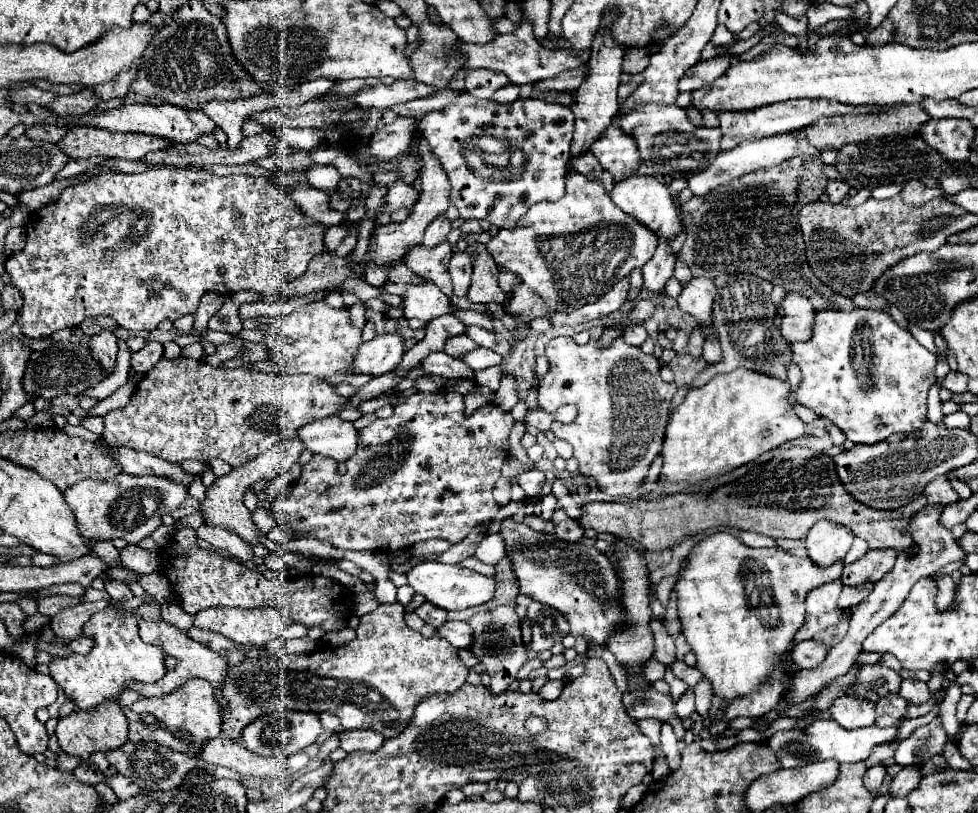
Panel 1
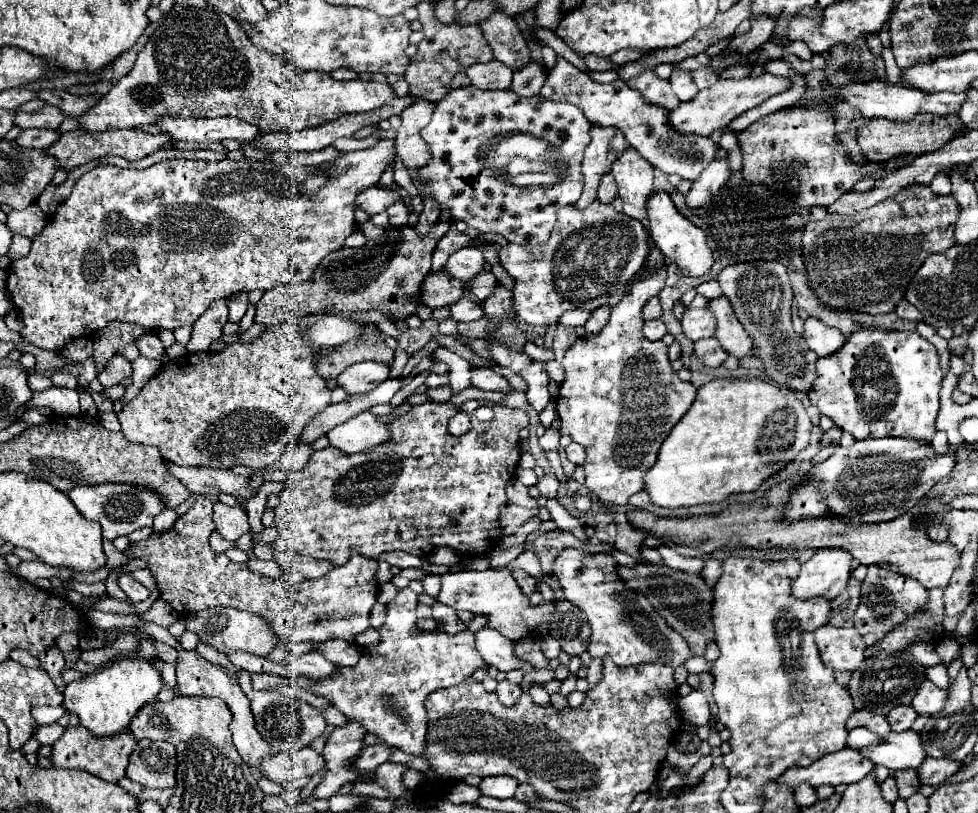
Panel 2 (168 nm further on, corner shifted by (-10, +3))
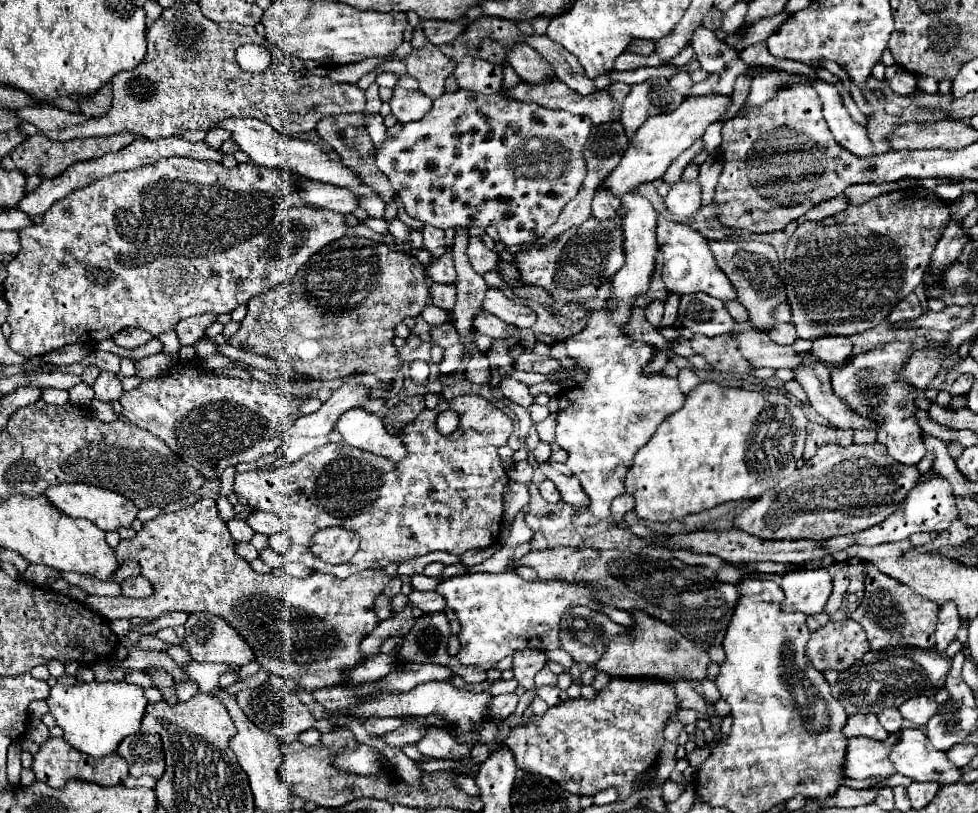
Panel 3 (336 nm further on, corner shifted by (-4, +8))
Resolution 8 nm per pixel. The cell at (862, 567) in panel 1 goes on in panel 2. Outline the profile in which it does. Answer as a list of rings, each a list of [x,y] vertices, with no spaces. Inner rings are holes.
[[[868,566],[868,574],[862,580],[862,596],[854,616],[854,628],[860,632],[864,642],[872,646],[880,638],[884,638],[884,634],[890,632],[894,626],[904,622],[906,616],[920,610],[926,598],[928,598],[928,590],[920,586],[920,582],[912,578],[904,578],[904,574],[892,574],[892,570],[884,570],[880,566]]]

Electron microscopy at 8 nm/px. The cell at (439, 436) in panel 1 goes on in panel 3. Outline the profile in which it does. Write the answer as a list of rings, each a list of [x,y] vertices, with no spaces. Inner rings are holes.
[[[460,395],[452,401],[438,403],[436,409],[424,409],[414,423],[410,423],[402,435],[408,449],[404,461],[394,463],[386,457],[378,457],[348,445],[328,443],[314,449],[282,469],[236,473],[234,493],[248,499],[248,505],[258,511],[270,511],[286,521],[286,533],[292,539],[292,547],[286,555],[290,563],[304,563],[320,573],[334,577],[348,577],[366,569],[384,569],[388,563],[402,563],[432,551],[448,551],[460,555],[468,549],[484,549],[496,543],[502,527],[502,495],[508,485],[508,475],[500,465],[498,447],[508,443],[512,435],[512,419],[492,401],[480,395]],[[442,411],[454,411],[460,417],[460,425],[454,433],[442,435],[436,429],[436,419]],[[344,527],[360,537],[360,549],[350,563],[330,565],[316,559],[308,545],[318,529]]]

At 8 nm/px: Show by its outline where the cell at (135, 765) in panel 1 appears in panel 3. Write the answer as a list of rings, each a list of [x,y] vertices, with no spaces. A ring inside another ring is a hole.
[[[134,733],[120,743],[118,755],[122,755],[130,767],[132,777],[150,775],[160,779],[164,775],[164,751],[158,735]]]

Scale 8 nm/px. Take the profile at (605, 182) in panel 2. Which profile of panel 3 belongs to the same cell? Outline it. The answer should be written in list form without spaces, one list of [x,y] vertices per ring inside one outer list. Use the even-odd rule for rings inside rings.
[[[596,189],[596,195],[592,199],[592,215],[598,219],[598,221],[604,221],[604,219],[610,219],[614,223],[618,223],[622,227],[622,215],[616,211],[620,207],[620,199],[614,197],[610,191],[606,189]]]

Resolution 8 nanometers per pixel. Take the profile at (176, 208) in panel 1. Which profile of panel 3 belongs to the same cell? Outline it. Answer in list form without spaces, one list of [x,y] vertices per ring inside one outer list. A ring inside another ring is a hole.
[[[170,157],[160,159],[152,165],[138,167],[132,171],[114,173],[110,177],[102,177],[102,181],[94,181],[94,185],[86,185],[82,189],[76,189],[70,193],[70,197],[64,197],[62,201],[56,201],[46,213],[44,221],[34,227],[20,229],[20,243],[22,251],[16,255],[8,265],[8,277],[4,281],[4,299],[10,305],[8,311],[8,323],[12,325],[12,335],[8,337],[8,345],[24,355],[26,359],[46,355],[54,349],[60,349],[64,345],[72,343],[98,343],[102,339],[112,337],[114,333],[126,329],[126,327],[140,327],[154,337],[158,337],[164,331],[174,329],[182,319],[200,315],[200,313],[232,313],[238,305],[246,305],[252,297],[266,293],[266,289],[272,289],[274,285],[280,285],[296,275],[296,271],[322,247],[328,243],[340,239],[346,235],[346,219],[340,213],[332,213],[326,209],[314,209],[302,203],[298,189],[288,187],[284,177],[276,173],[276,169],[258,167],[254,163],[238,163],[232,169],[226,169],[222,163],[214,161],[196,161],[196,159],[184,159],[184,157]]]

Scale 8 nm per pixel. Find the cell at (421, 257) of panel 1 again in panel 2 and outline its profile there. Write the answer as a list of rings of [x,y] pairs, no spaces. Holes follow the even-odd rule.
[[[460,248],[460,250],[456,250],[450,258],[448,258],[448,262],[446,262],[446,266],[444,266],[444,272],[448,274],[448,276],[452,276],[452,278],[458,278],[458,280],[462,280],[462,282],[468,282],[472,276],[476,276],[480,270],[482,270],[482,266],[484,266],[484,256],[482,256],[482,252],[478,250],[478,248]]]

